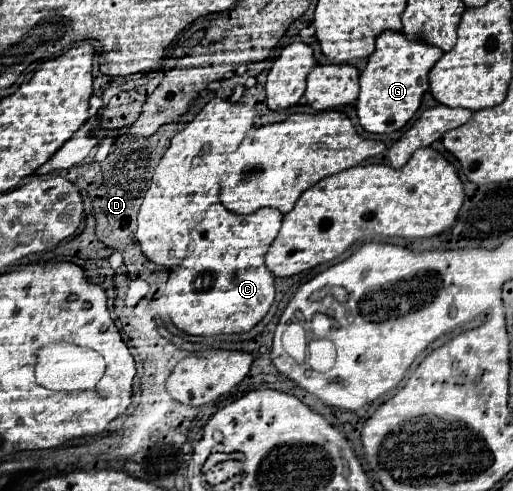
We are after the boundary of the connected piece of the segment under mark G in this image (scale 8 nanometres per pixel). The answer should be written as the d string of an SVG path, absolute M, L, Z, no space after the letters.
M381 33L375 41L375 53L361 73L361 93L355 103L361 127L369 133L399 131L419 109L421 97L429 89L429 71L441 55L439 47L413 43L403 33Z

